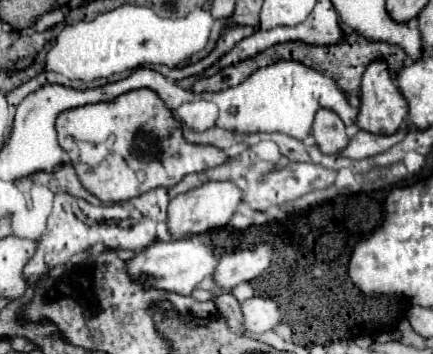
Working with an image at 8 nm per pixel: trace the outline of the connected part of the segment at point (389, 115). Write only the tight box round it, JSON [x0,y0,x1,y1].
[356,61,408,135]

